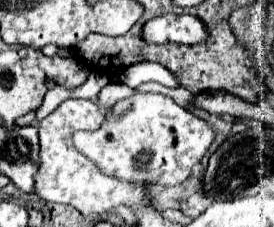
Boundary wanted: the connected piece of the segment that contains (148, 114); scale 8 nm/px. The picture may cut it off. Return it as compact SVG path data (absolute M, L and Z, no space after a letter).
M134 94L116 102L98 130L76 130L74 146L106 176L136 184L182 184L214 140L214 130L164 94Z

